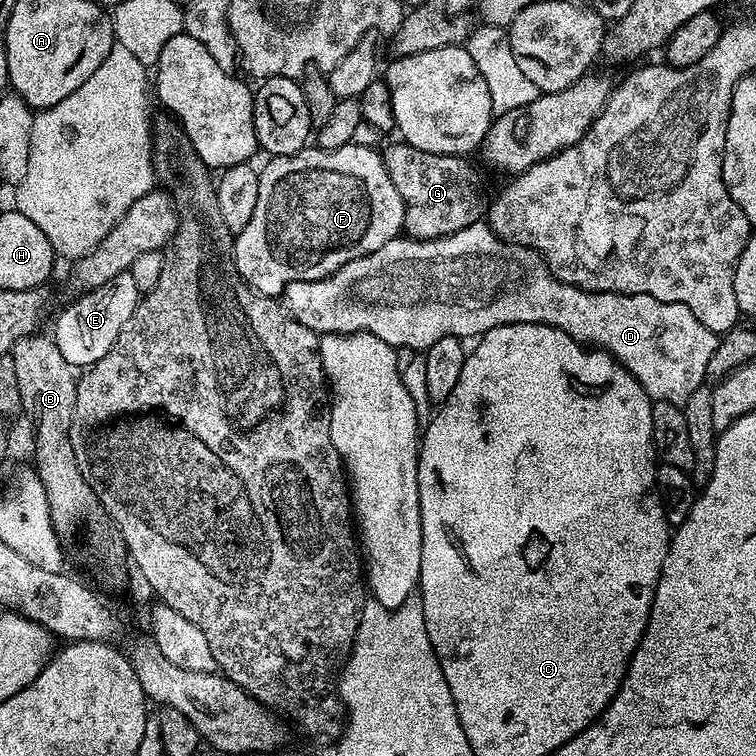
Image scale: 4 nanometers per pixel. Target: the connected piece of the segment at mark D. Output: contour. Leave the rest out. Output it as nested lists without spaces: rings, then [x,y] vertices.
[[[484,222],[471,224],[466,226],[466,230],[458,230],[454,234],[443,236],[437,240],[397,238],[386,242],[386,246],[382,246],[382,250],[374,250],[374,254],[354,258],[354,262],[346,262],[346,266],[342,266],[337,272],[326,278],[287,284],[282,293],[282,307],[293,320],[296,320],[302,326],[306,326],[314,333],[369,332],[374,334],[374,338],[382,338],[382,342],[386,342],[391,348],[397,350],[403,350],[403,348],[425,350],[432,347],[438,339],[447,336],[479,338],[485,332],[494,330],[499,324],[545,324],[546,326],[554,326],[558,330],[570,334],[570,338],[574,338],[579,344],[591,346],[593,349],[603,350],[611,354],[640,383],[642,390],[646,390],[646,394],[652,401],[661,400],[662,402],[670,402],[681,406],[688,401],[690,394],[694,394],[694,390],[698,390],[705,383],[706,366],[710,366],[710,354],[714,354],[718,339],[717,333],[706,330],[706,326],[702,326],[702,322],[698,322],[698,318],[694,318],[694,314],[690,314],[690,310],[681,304],[658,302],[658,298],[650,298],[646,294],[630,294],[627,296],[617,292],[587,292],[573,284],[564,284],[548,269],[548,264],[540,257],[535,248],[527,248],[521,244],[511,244],[509,240],[503,240]]]

